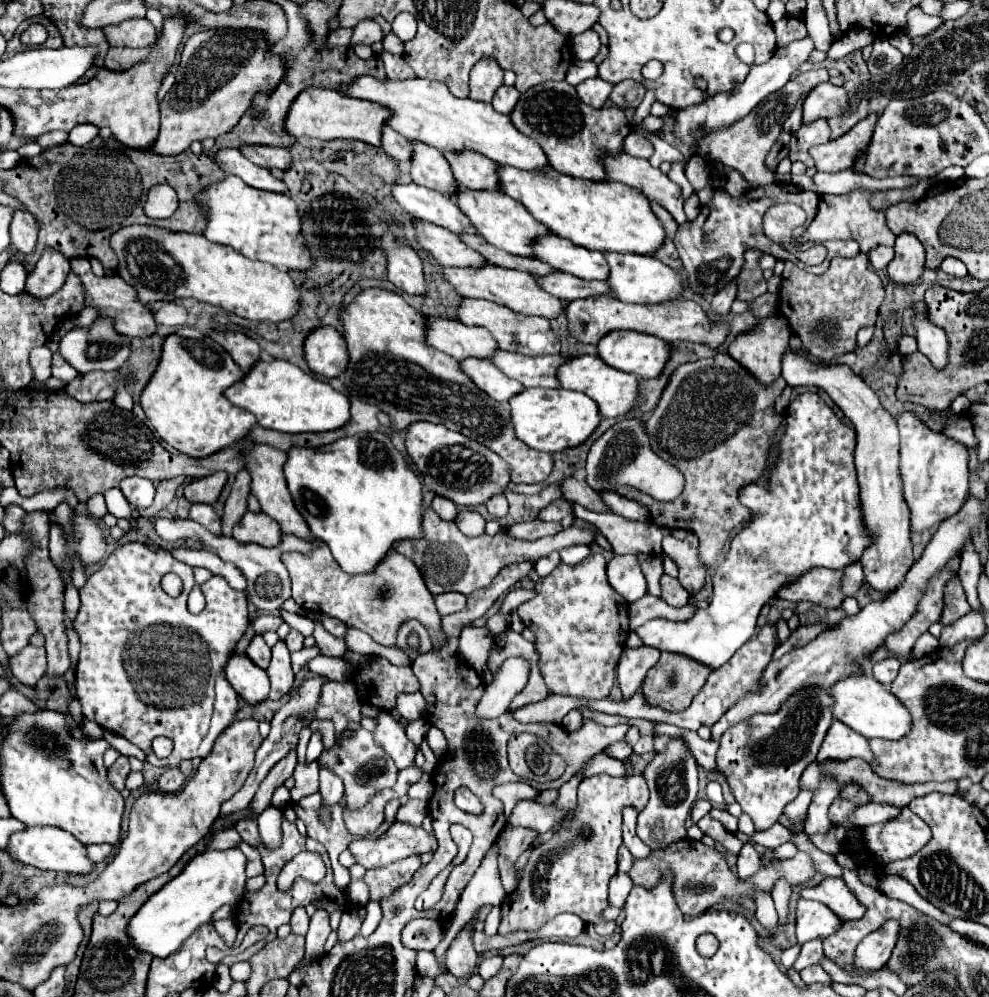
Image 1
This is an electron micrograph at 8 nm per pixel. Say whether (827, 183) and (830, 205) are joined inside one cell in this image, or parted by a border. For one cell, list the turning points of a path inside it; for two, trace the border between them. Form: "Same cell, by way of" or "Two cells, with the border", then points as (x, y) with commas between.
Two cells, with the border (820, 195), (846, 194), (847, 192), (858, 189), (870, 190), (874, 191), (874, 193)

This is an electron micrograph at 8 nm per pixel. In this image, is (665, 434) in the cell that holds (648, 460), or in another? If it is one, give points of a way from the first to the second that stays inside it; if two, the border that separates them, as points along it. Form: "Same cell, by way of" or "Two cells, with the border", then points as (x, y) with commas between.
Two cells, with the border (684, 479), (679, 468), (674, 467), (674, 464), (666, 463), (666, 460), (663, 460), (653, 450), (649, 433), (645, 428), (646, 418)

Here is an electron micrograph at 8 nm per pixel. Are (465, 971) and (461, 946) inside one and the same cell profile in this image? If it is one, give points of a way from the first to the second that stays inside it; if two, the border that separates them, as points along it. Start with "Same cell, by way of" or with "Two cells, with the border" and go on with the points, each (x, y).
Same cell, by way of (461, 958)

